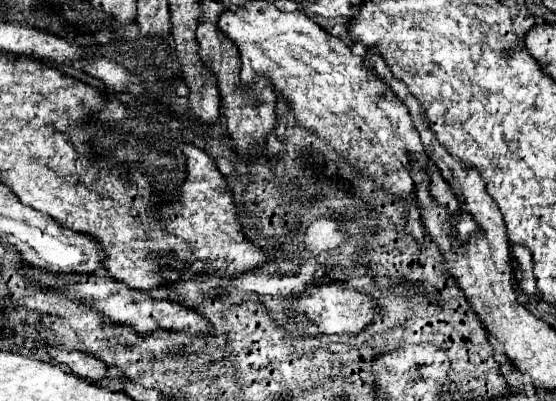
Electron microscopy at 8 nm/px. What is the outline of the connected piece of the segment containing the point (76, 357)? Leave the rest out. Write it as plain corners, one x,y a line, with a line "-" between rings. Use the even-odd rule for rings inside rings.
48,345
48,353
62,365
68,365
76,375
80,375
82,379
90,379
90,381
100,381
106,377
106,365
82,351
66,351
54,345

